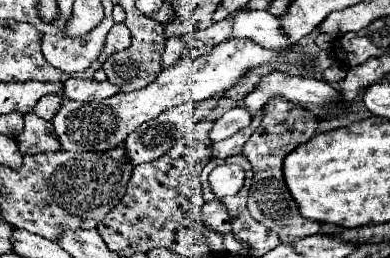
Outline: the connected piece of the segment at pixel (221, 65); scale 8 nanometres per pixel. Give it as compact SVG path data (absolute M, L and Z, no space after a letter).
M227 39L211 49L211 53L205 53L197 59L181 59L175 65L163 69L157 79L147 85L141 91L135 93L117 93L113 97L101 99L101 101L71 101L65 99L59 111L53 117L53 127L57 133L57 139L61 143L61 149L65 151L109 151L119 147L125 137L135 131L141 123L155 119L165 109L183 105L187 101L205 101L215 97L221 91L231 89L239 79L259 67L277 61L283 57L287 49L271 51L261 45L257 45L251 39Z

